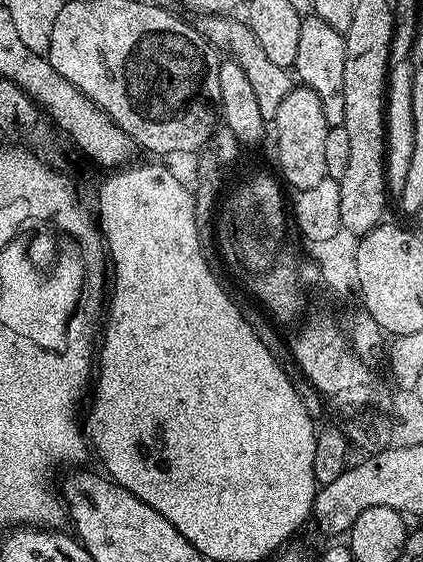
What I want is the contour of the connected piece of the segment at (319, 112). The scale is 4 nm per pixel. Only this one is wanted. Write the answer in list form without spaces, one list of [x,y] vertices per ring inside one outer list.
[[[302,84],[292,88],[289,96],[281,100],[273,126],[275,154],[279,157],[278,173],[288,187],[292,186],[292,191],[314,188],[318,182],[328,177],[325,172],[325,136],[329,127],[325,120],[325,108],[321,108],[321,100],[317,100],[317,92]]]

